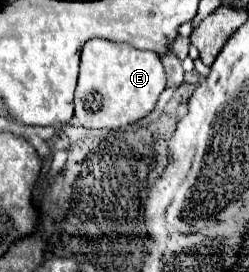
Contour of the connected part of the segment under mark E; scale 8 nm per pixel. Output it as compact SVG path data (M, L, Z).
M90 39L82 47L80 77L74 97L74 119L86 129L118 129L144 119L164 91L166 75L154 51L140 51L126 43Z

